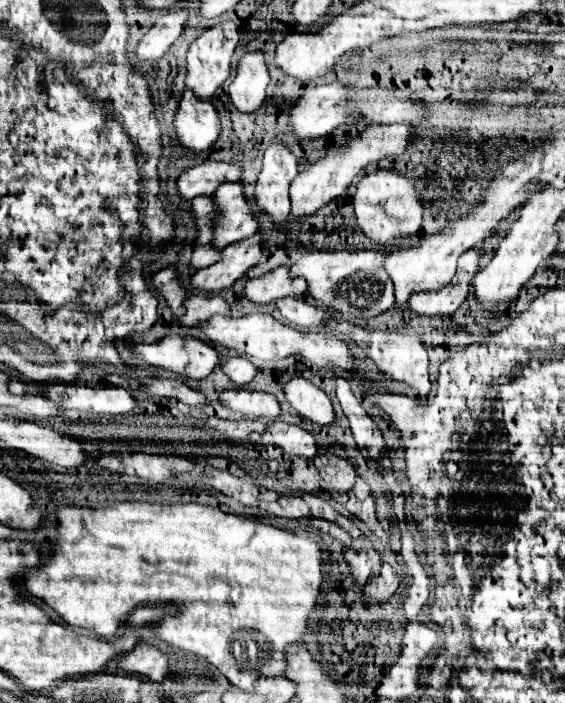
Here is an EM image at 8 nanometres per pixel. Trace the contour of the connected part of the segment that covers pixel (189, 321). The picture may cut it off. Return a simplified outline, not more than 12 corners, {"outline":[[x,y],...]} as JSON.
{"outline":[[194,294],[186,300],[180,322],[190,326],[228,316],[222,296]]}

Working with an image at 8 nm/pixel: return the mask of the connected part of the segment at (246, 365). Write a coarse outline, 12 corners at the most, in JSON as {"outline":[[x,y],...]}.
{"outline":[[228,358],[220,368],[237,386],[247,386],[258,368],[246,358]]}

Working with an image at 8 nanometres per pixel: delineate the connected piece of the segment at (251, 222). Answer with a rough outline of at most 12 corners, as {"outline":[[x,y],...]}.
{"outline":[[240,182],[222,184],[214,202],[216,248],[258,232]]}

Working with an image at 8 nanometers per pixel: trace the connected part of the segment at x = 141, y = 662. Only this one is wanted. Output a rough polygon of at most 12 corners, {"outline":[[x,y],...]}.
{"outline":[[136,648],[118,662],[124,674],[154,682],[168,678],[166,654]]}

